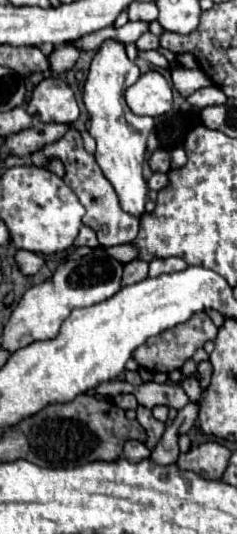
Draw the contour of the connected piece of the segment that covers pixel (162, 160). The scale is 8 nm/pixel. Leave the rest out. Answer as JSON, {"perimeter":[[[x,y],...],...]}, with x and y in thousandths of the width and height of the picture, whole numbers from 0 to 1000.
{"perimeter":[[[654,281],[629,296],[629,311],[646,322],[713,322],[722,315],[722,296],[696,281]]]}

